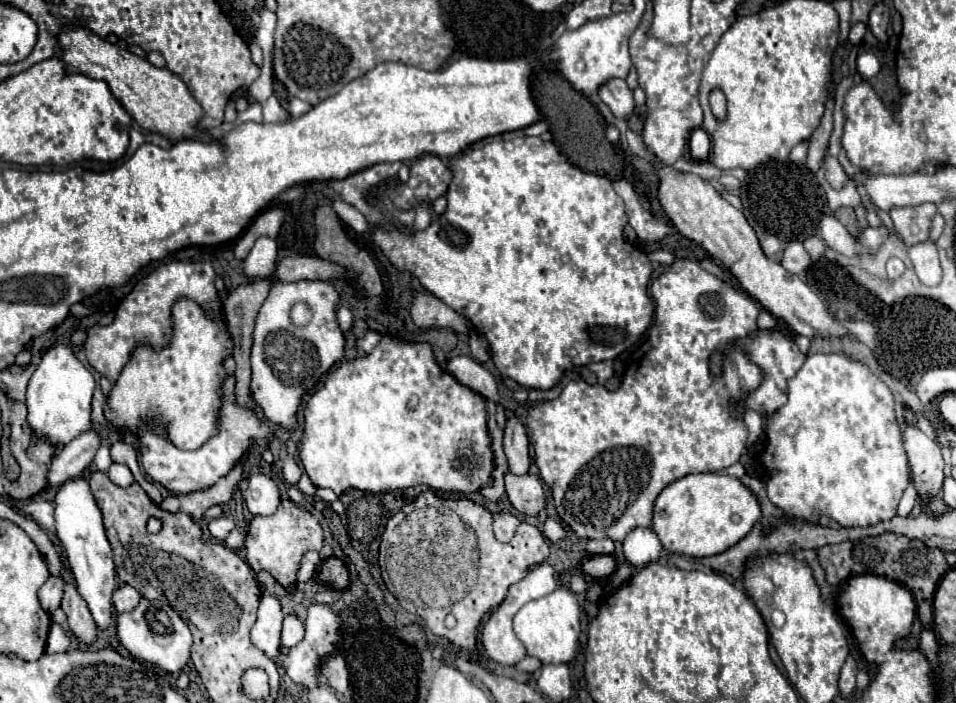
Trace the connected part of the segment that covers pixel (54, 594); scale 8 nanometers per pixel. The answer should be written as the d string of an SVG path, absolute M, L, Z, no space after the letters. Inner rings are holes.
M49 575L49 579L45 581L45 585L39 589L39 601L43 605L45 611L53 613L59 605L61 605L61 599L63 599L63 577L55 577L55 575Z

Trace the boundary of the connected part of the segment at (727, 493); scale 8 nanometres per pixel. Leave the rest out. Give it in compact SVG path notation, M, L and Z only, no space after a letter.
M697 473L667 485L653 507L651 529L669 553L683 557L711 557L739 543L755 525L761 507L755 495L735 477Z

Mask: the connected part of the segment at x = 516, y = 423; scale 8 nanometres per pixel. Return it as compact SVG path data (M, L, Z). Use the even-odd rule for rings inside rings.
M509 417L505 423L505 455L509 459L509 469L513 475L525 475L531 457L529 457L529 437L525 425L517 417Z

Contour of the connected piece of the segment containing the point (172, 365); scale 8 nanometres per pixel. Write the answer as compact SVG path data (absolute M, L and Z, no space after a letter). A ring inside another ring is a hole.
M179 299L173 307L173 337L167 349L163 351L151 351L149 347L139 347L129 365L123 369L119 375L117 383L113 385L111 397L107 399L107 411L105 415L109 417L111 425L125 427L127 435L137 433L137 423L143 417L149 417L151 421L163 421L169 425L169 439L179 447L179 449L199 449L209 437L217 433L217 409L221 405L219 399L219 389L225 379L225 369L223 369L223 359L233 353L233 341L231 335L225 327L225 323L211 321L211 317L193 301L189 299Z

